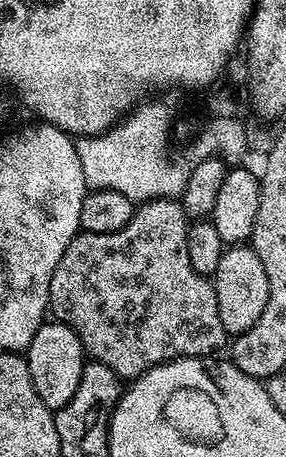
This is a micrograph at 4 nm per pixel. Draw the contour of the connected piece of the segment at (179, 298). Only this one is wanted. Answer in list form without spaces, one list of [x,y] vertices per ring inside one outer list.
[[[175,199],[162,201],[145,201],[136,208],[134,215],[121,227],[121,231],[112,233],[85,233],[80,231],[65,247],[65,255],[61,255],[61,263],[57,263],[57,271],[53,271],[53,279],[49,283],[49,309],[54,320],[69,326],[81,339],[83,352],[92,361],[99,361],[109,367],[120,379],[134,379],[147,373],[154,365],[166,365],[179,357],[209,357],[218,354],[218,349],[228,344],[229,335],[225,327],[221,327],[221,314],[217,311],[217,295],[215,286],[208,278],[202,277],[189,263],[189,243],[187,242],[187,226],[189,218],[182,204]]]

